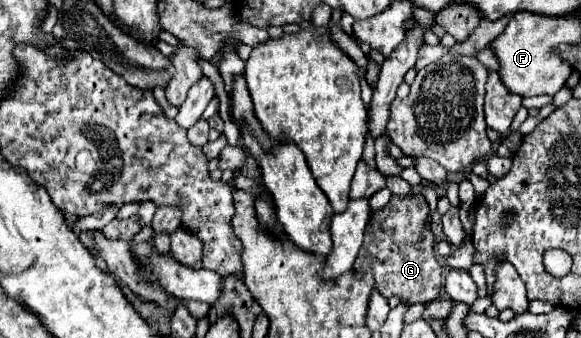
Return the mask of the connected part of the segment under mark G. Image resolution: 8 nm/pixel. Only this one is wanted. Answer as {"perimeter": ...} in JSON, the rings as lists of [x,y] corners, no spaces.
{"perimeter":[[[413,190],[407,196],[391,196],[389,204],[377,212],[373,212],[367,228],[365,228],[365,238],[363,238],[363,246],[357,254],[355,266],[361,266],[363,272],[371,272],[375,274],[375,288],[385,296],[397,296],[403,298],[409,306],[416,303],[427,303],[433,301],[439,296],[441,290],[441,266],[437,264],[435,258],[435,236],[427,226],[427,214],[429,214],[429,206],[425,202],[425,198]]]}

